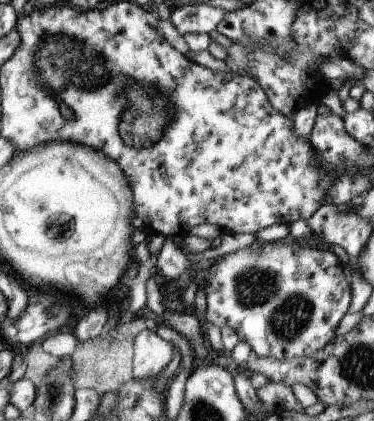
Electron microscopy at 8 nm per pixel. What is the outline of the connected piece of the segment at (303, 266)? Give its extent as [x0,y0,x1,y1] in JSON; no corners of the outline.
[175,240,351,361]

